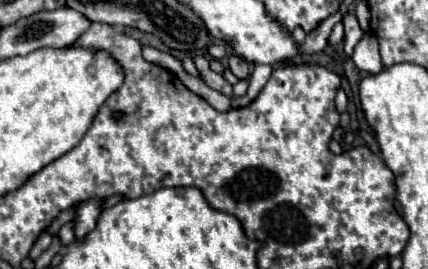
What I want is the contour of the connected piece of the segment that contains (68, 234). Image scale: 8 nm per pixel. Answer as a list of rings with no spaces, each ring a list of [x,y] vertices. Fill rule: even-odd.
[[[71,219],[69,223],[65,223],[65,225],[59,229],[59,233],[57,233],[57,235],[59,235],[59,239],[61,239],[63,247],[75,239],[75,229],[73,229],[73,227],[75,227],[75,219]]]

